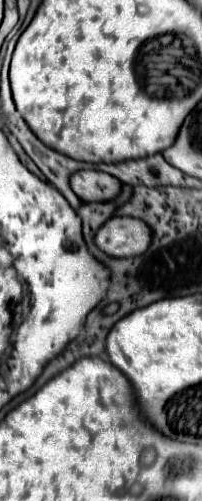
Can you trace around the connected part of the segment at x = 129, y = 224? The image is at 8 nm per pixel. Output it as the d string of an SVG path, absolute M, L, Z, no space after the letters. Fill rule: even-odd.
M111 217L97 233L95 245L111 257L135 257L151 243L149 227L133 217Z

